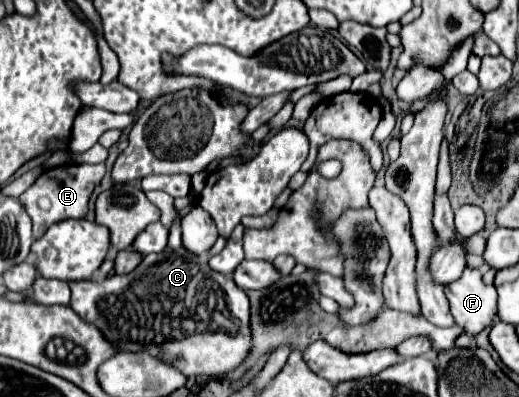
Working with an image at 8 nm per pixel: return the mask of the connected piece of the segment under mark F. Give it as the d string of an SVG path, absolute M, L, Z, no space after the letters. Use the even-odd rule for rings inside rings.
M465 268L461 278L449 282L445 286L445 296L449 300L451 314L455 324L463 326L469 334L479 334L485 326L497 322L497 292L495 286L485 286L481 280L481 272L477 268Z

